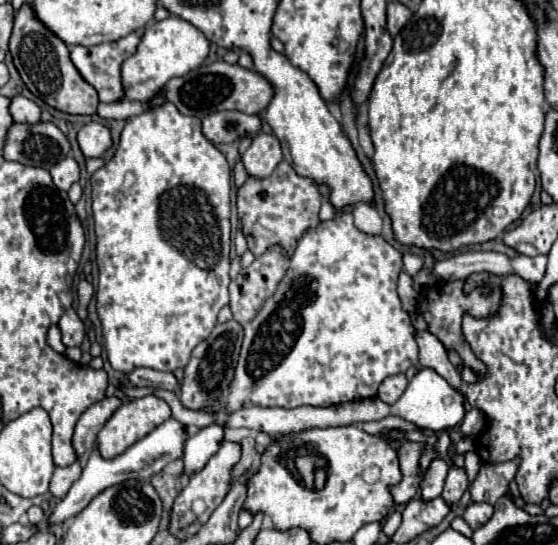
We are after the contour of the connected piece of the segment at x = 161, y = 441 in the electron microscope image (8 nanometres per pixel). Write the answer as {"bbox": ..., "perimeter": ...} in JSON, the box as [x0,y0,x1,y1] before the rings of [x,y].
{"bbox":[46,419,186,525],"perimeter":[[[168,419],[162,425],[158,425],[152,433],[148,433],[146,437],[142,437],[140,441],[136,441],[132,447],[128,447],[122,455],[114,457],[114,459],[102,459],[100,453],[94,449],[92,455],[88,457],[80,479],[70,487],[70,491],[66,493],[64,499],[60,499],[60,503],[54,505],[52,513],[46,517],[46,525],[60,525],[72,517],[76,517],[102,489],[118,483],[118,481],[126,481],[126,479],[150,479],[152,475],[160,473],[168,463],[180,459],[184,455],[184,443],[186,443],[186,427],[176,421],[176,419]]]}

